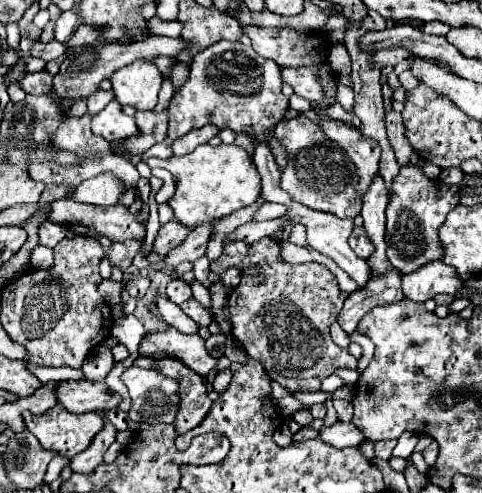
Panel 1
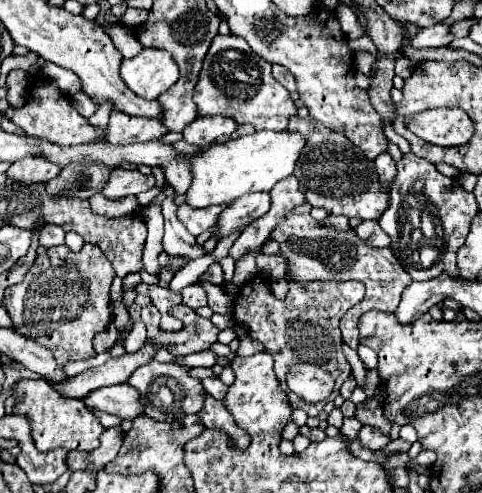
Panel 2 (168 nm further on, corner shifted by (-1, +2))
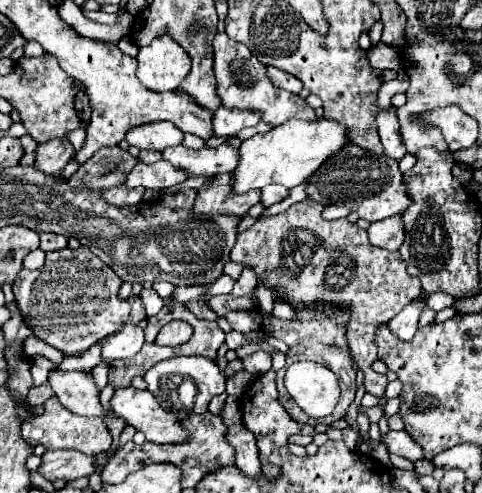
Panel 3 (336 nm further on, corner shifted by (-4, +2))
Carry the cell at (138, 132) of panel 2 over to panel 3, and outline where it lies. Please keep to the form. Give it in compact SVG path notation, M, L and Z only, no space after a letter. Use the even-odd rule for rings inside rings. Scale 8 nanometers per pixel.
M156 121L144 127L132 127L132 131L128 131L124 139L128 141L128 145L134 145L138 149L162 151L170 145L180 145L182 137L184 133L178 127L172 127L172 123Z

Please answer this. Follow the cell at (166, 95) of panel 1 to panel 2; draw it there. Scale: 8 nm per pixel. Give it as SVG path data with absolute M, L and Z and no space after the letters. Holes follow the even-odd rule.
M109 23L107 25L107 35L113 39L115 47L123 53L123 57L133 57L135 51L141 51L141 43L137 43L137 39L125 31L125 27L121 27L119 23Z

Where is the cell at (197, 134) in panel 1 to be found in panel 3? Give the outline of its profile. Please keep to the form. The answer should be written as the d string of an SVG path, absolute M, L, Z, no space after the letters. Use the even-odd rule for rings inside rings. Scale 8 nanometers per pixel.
M220 107L218 111L214 111L214 117L212 117L212 133L214 137L230 137L244 127L256 125L258 121L260 121L260 113Z

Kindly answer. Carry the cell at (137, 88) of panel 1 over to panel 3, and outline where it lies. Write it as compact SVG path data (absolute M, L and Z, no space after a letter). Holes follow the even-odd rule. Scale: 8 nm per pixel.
M166 35L140 47L136 61L136 77L150 91L174 91L190 71L188 53Z

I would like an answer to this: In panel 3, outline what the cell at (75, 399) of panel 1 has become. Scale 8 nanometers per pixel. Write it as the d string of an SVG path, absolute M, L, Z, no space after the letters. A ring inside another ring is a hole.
M134 387L116 389L110 399L110 409L128 425L142 431L152 443L182 443L188 439L178 419L162 409L150 391Z

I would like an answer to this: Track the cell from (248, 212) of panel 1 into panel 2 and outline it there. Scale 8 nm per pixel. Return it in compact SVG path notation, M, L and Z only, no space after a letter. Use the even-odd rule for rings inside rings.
M213 263L199 279L197 279L197 283L201 283L203 279L207 279L209 283L215 283L215 285L221 285L223 283L223 271L221 271L221 265L219 263Z

